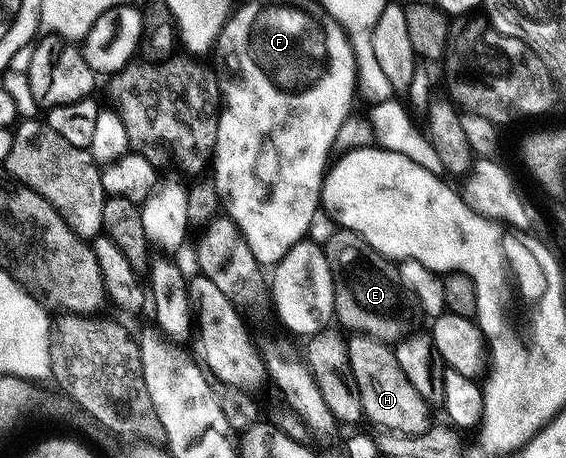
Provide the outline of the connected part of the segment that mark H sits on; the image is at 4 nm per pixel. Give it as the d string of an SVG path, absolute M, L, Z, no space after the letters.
M354 335L347 340L350 375L356 383L362 404L362 417L377 427L406 433L420 433L432 424L432 407L412 387L400 363L396 363L393 348L387 342Z

